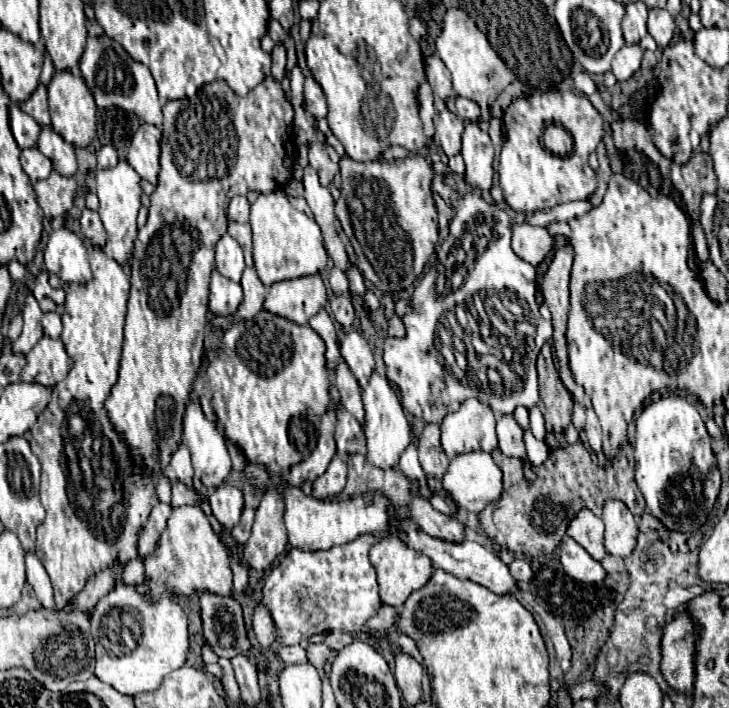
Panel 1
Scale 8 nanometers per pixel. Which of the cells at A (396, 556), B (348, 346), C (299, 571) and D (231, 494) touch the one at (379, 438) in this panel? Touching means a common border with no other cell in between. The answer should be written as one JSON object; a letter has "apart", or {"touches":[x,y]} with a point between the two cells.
{"A":"apart","B":{"touches":[368,381]},"C":"apart","D":"apart"}

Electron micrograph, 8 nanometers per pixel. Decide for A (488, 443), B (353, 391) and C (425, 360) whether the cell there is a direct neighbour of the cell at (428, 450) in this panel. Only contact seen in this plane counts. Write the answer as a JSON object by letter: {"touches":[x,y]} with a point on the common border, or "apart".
{"A":{"touches":[441,443]},"B":"apart","C":{"touches":[431,423]}}

